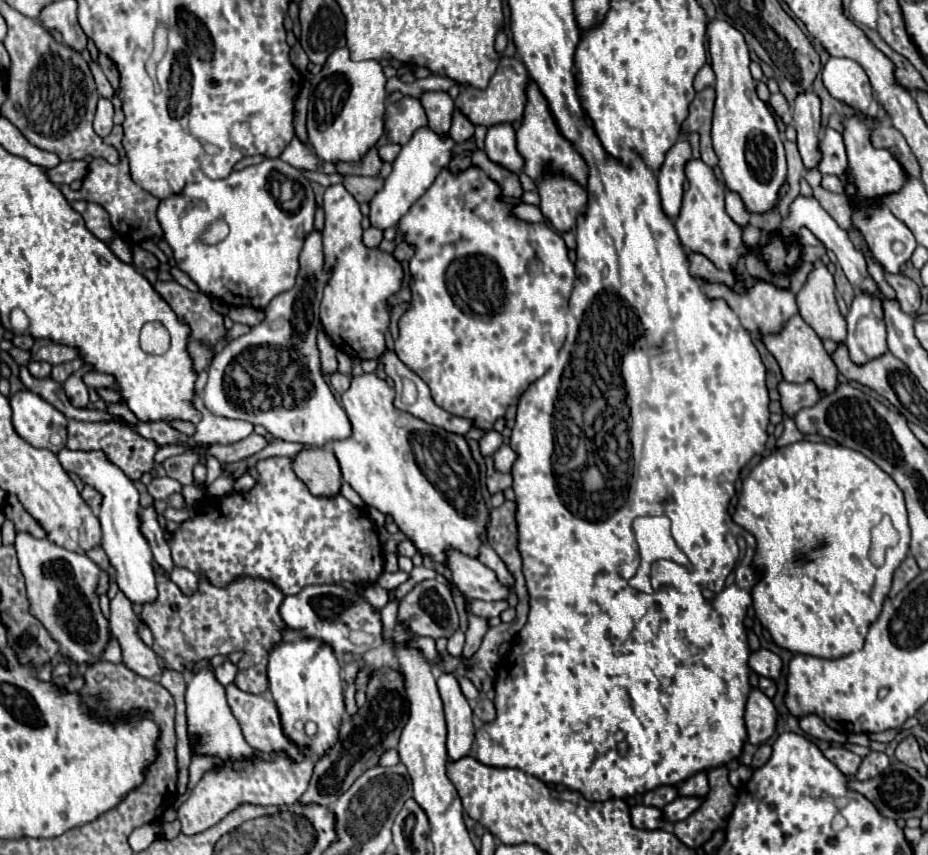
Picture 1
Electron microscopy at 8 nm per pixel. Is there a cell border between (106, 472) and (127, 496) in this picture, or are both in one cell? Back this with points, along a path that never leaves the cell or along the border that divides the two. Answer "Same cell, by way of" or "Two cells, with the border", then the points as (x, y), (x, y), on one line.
Same cell, by way of (117, 485)

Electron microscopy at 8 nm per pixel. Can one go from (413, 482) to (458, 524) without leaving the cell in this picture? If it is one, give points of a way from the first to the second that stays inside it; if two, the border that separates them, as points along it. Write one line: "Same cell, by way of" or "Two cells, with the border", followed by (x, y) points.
Same cell, by way of (434, 502)

